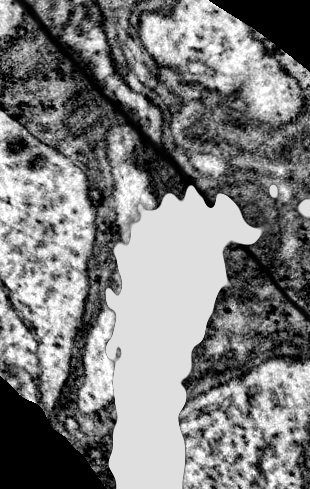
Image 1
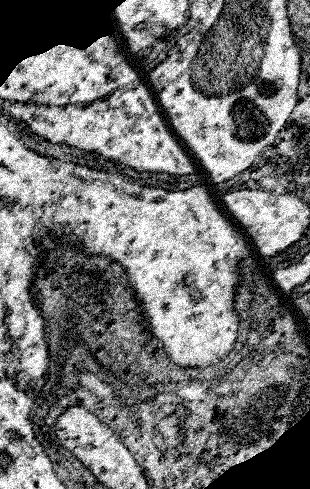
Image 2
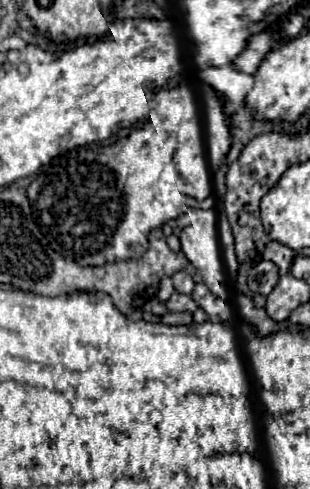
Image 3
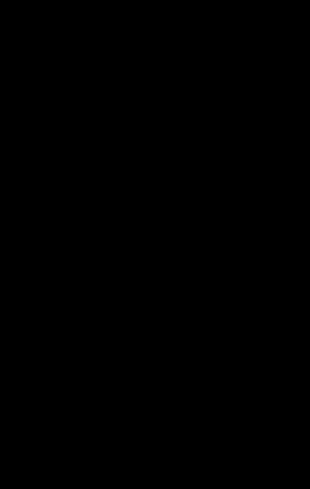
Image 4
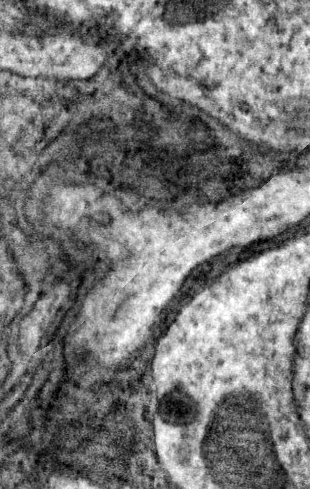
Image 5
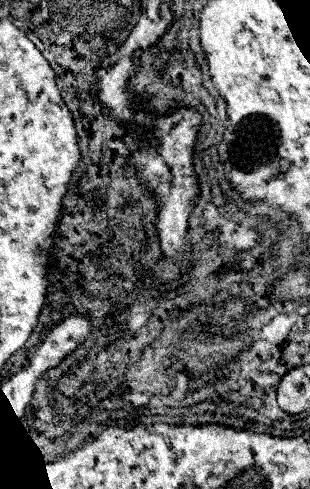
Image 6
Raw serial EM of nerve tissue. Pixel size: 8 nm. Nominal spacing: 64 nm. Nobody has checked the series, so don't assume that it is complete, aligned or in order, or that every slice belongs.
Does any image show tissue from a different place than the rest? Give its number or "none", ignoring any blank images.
3

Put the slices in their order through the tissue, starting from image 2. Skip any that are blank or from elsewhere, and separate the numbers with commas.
2, 5, 1, 6

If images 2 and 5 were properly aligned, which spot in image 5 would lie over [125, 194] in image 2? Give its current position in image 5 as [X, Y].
[225, 238]

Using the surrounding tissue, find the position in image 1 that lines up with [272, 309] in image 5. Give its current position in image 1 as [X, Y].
[37, 278]

